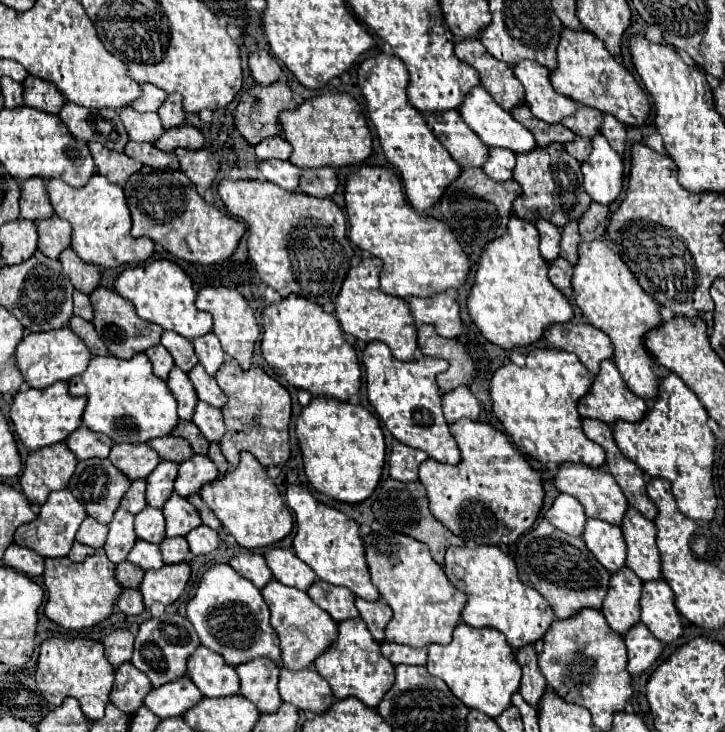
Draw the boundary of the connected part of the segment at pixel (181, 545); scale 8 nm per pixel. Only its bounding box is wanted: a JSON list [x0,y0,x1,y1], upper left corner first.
[158,537,190,563]

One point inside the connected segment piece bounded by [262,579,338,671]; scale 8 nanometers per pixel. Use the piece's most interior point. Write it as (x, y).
(305, 630)

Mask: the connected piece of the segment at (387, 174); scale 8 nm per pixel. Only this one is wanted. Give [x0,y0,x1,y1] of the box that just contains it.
[344,165,470,297]

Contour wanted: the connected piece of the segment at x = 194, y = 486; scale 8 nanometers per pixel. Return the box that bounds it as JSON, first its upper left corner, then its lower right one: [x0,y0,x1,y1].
[174,455,218,497]

